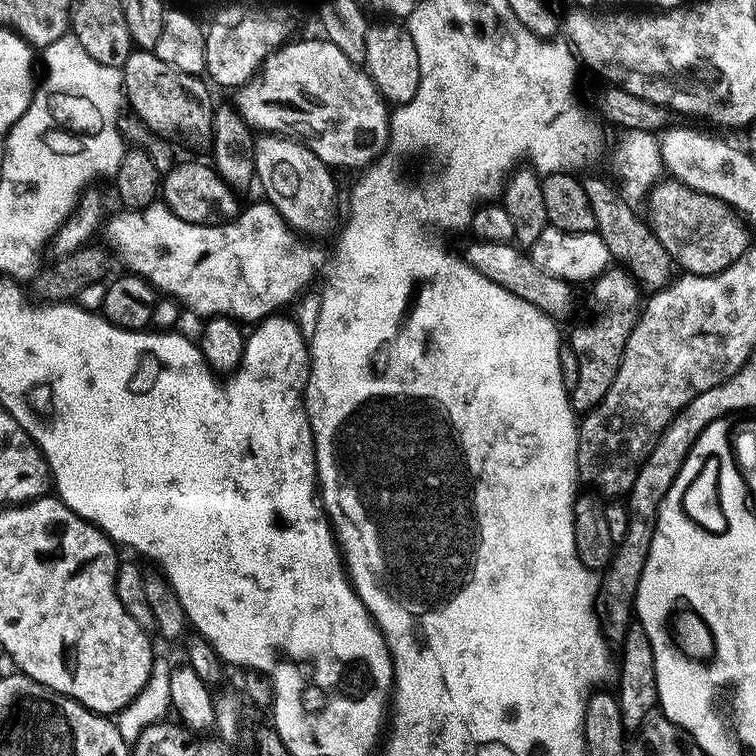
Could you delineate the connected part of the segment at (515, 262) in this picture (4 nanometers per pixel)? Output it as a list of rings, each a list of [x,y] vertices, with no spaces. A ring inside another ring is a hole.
[[[472,242],[466,251],[466,259],[480,274],[486,274],[490,282],[498,282],[502,290],[510,290],[510,294],[518,294],[522,302],[530,302],[530,306],[538,306],[548,316],[561,318],[572,308],[573,285],[562,278],[554,278],[546,274],[538,266],[534,266],[531,255],[521,250],[515,243],[503,244],[502,242]]]

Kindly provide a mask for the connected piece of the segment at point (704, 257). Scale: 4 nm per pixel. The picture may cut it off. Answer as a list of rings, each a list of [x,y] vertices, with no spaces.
[[[664,178],[646,198],[649,228],[671,254],[673,263],[693,276],[712,276],[728,269],[748,251],[751,231],[743,217],[722,199],[688,187],[680,180]]]

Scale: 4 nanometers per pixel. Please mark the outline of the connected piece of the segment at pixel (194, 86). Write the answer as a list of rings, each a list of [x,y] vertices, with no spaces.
[[[134,50],[126,58],[122,69],[122,87],[127,107],[132,107],[133,114],[150,131],[157,132],[160,136],[172,136],[177,132],[188,144],[207,145],[211,141],[214,103],[212,104],[212,96],[208,93],[209,85],[199,75],[176,69],[169,62],[158,58],[152,50]]]

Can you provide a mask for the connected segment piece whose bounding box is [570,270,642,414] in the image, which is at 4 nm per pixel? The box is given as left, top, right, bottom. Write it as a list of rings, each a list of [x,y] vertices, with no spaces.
[[[623,270],[603,272],[591,288],[597,306],[604,312],[598,313],[589,324],[574,329],[570,337],[578,358],[578,382],[570,392],[572,410],[577,414],[592,412],[606,398],[606,390],[610,390],[614,374],[618,374],[618,366],[626,350],[626,338],[630,338],[630,330],[636,324],[638,305],[642,300],[642,292],[636,281]]]

